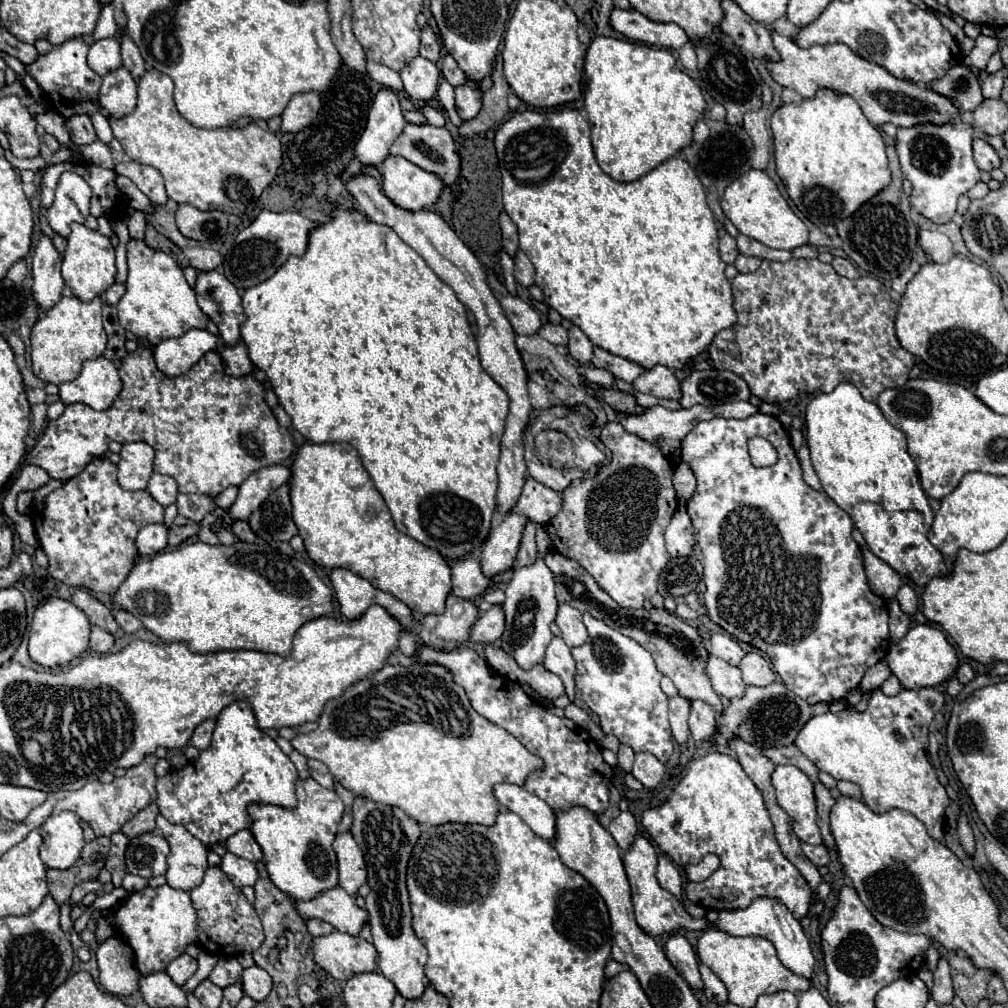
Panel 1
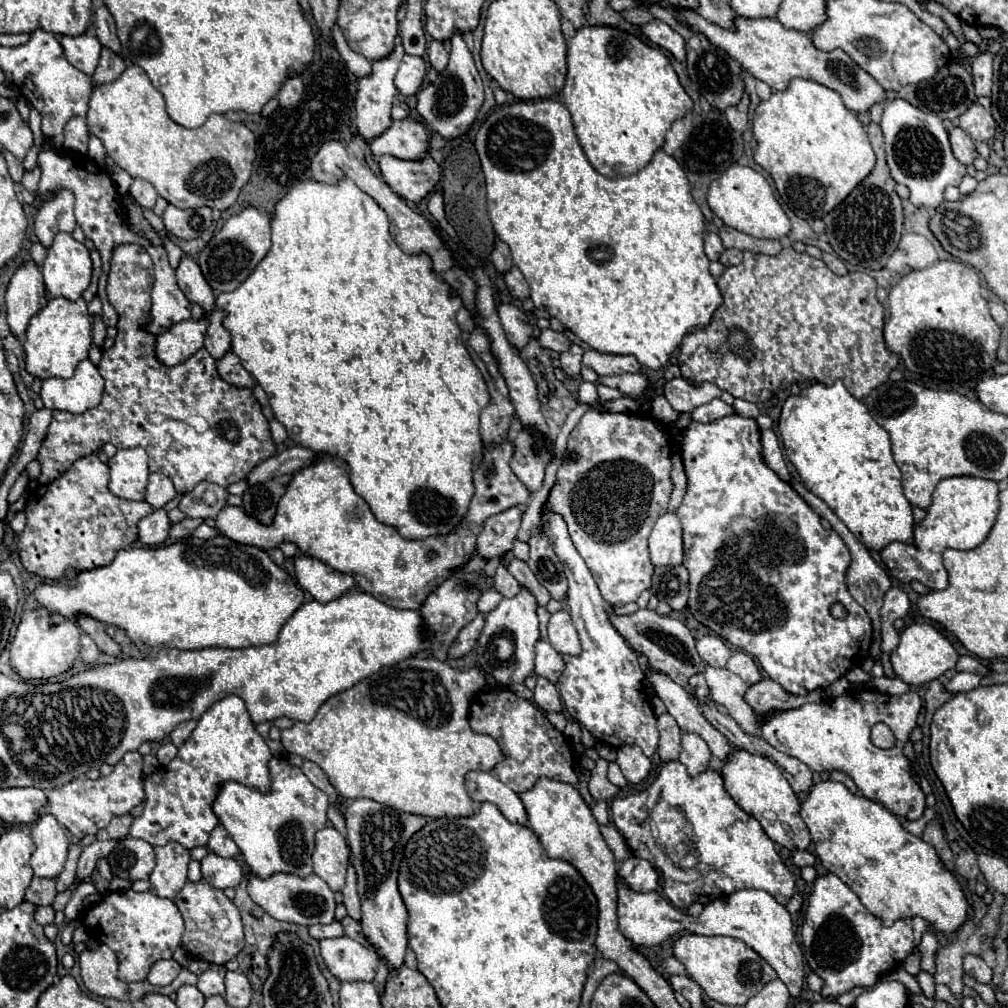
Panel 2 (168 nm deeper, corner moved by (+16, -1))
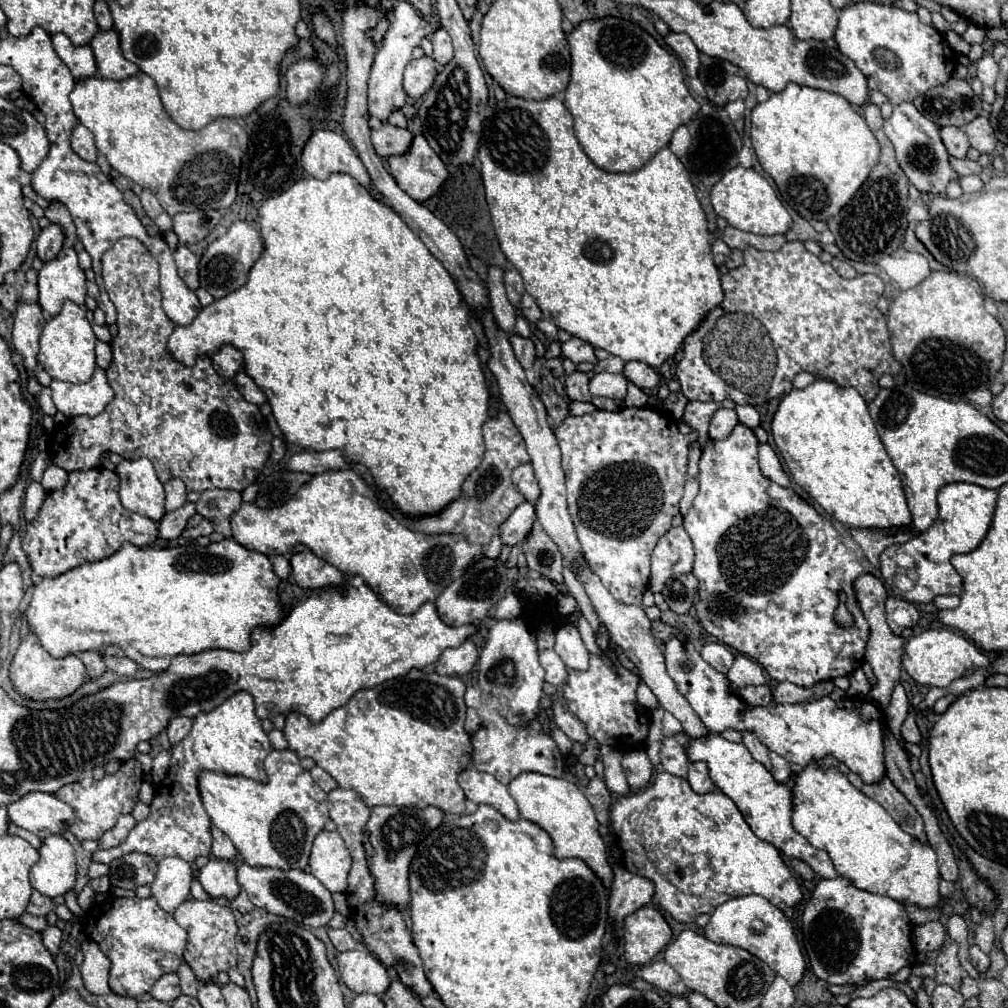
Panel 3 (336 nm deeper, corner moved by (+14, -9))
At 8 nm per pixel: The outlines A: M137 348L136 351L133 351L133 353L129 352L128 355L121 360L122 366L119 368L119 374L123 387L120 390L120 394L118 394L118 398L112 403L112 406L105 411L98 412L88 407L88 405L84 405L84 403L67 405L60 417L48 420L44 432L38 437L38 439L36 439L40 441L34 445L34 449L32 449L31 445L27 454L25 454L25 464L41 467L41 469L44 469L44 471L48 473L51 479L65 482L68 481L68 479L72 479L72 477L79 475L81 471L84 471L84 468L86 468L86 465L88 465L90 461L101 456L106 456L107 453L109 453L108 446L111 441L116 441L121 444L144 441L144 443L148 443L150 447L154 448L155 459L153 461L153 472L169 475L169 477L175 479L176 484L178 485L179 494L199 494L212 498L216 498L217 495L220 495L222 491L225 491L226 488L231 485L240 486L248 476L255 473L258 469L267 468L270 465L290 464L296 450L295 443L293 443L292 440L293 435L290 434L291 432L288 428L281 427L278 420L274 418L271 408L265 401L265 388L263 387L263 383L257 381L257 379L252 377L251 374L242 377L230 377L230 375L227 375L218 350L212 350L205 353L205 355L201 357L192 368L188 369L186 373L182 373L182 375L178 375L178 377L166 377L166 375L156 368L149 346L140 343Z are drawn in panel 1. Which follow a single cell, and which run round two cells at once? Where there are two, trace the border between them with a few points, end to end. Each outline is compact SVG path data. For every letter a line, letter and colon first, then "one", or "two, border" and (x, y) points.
A: one

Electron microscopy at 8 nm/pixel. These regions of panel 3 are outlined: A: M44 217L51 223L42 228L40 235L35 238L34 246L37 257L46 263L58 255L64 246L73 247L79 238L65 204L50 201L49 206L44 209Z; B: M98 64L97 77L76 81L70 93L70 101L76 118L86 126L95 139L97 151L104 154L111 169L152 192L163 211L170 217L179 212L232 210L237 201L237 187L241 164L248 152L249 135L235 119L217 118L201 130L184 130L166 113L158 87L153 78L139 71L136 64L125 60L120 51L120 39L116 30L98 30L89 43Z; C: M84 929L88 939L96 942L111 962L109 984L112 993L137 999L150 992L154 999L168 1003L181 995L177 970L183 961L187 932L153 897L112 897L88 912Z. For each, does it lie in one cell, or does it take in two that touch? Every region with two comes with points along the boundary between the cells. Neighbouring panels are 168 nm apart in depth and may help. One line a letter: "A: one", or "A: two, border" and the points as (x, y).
A: two, border (51, 223), (57, 223), (63, 230), (65, 235), (64, 245)
B: two, border (139, 71), (124, 79), (106, 79), (97, 76)
C: two, border (176, 973), (174, 971), (164, 973), (151, 986), (150, 992)

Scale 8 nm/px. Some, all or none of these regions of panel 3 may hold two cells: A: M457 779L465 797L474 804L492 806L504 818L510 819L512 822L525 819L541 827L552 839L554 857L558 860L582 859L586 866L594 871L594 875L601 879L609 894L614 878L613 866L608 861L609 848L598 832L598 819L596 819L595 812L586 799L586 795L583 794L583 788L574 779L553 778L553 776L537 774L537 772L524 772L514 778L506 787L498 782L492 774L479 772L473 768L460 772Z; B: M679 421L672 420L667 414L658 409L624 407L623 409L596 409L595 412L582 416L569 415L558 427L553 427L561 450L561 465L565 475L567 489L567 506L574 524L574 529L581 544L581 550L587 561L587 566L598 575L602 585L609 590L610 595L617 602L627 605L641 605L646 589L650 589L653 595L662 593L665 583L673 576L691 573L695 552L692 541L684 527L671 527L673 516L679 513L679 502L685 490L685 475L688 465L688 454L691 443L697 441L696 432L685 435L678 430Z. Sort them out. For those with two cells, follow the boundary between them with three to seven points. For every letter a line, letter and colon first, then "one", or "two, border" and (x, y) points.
A: two, border (507, 787), (509, 795), (517, 805), (521, 818)
B: two, border (670, 526), (656, 541), (650, 554), (649, 588)

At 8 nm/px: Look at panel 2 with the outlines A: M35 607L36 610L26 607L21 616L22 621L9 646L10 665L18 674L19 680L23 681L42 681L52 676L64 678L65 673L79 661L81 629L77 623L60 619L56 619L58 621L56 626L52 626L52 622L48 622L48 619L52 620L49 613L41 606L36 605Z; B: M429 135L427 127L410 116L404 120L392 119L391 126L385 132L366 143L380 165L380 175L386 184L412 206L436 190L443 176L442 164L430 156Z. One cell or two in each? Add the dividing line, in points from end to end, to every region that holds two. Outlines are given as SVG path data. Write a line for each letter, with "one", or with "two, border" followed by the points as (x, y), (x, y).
A: one
B: two, border (428, 153), (421, 158), (415, 159), (404, 159), (391, 154), (380, 155), (376, 158)

